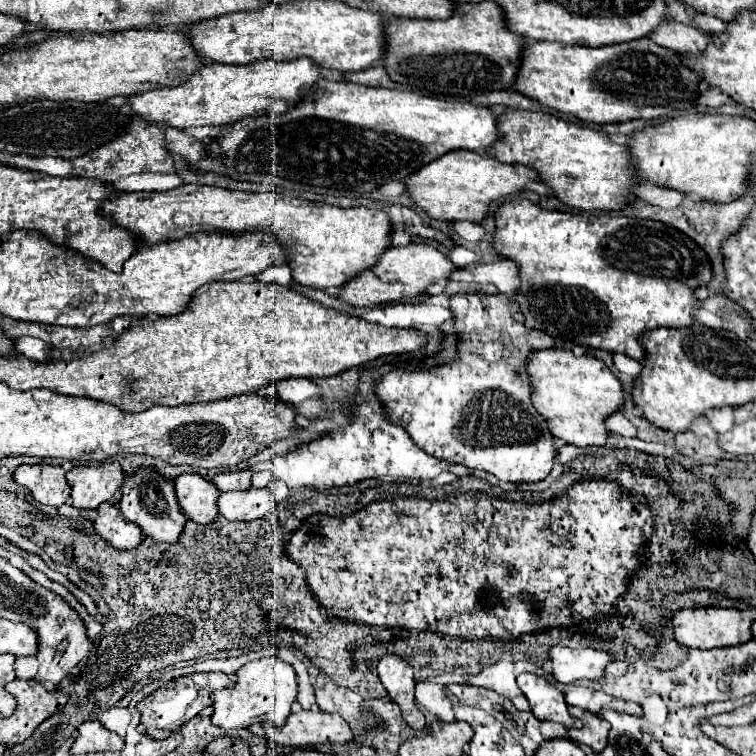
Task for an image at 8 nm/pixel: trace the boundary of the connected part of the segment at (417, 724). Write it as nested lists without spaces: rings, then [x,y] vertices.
[[[386,654],[378,662],[380,682],[384,684],[390,698],[400,706],[404,720],[414,730],[424,730],[424,714],[414,700],[414,670],[396,654]]]

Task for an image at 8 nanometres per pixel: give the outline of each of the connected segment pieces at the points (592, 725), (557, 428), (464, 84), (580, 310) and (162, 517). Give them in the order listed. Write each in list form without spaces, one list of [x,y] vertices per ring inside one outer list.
[[[584,712],[582,714],[582,728],[570,728],[568,734],[574,742],[588,744],[598,754],[606,746],[608,730],[610,730],[610,724],[604,718],[590,714],[590,712]]]
[[[546,348],[532,352],[526,370],[534,388],[532,402],[556,438],[580,448],[606,446],[610,432],[604,420],[622,408],[624,386],[602,360],[590,354],[574,356],[564,348]]]
[[[492,2],[478,4],[458,4],[456,12],[448,20],[408,20],[408,18],[388,18],[386,20],[388,50],[382,60],[394,82],[406,84],[430,98],[468,102],[476,94],[490,90],[506,90],[516,82],[516,74],[522,62],[522,52],[526,38],[512,32],[504,20],[504,10]]]
[[[512,200],[512,202],[506,202],[498,208],[494,248],[504,258],[516,260],[520,264],[522,288],[512,296],[512,300],[520,304],[528,328],[544,330],[552,336],[562,338],[562,340],[578,342],[580,346],[590,346],[590,348],[600,348],[600,350],[610,350],[610,352],[622,352],[622,354],[626,354],[634,360],[644,360],[644,356],[646,356],[646,350],[644,350],[644,344],[642,344],[644,332],[650,332],[650,330],[660,328],[660,326],[686,328],[686,326],[692,326],[696,322],[694,310],[700,308],[700,300],[696,298],[696,290],[702,284],[710,282],[710,278],[712,278],[712,264],[710,264],[704,248],[700,248],[684,232],[680,232],[680,230],[676,230],[668,224],[654,222],[654,220],[642,220],[642,218],[628,218],[628,216],[606,216],[606,214],[594,216],[594,214],[588,214],[588,212],[586,214],[582,214],[582,212],[572,214],[572,212],[562,212],[562,210],[546,210],[546,208],[542,208],[542,206],[538,206],[530,200]]]
[[[140,468],[136,474],[126,476],[122,484],[122,500],[120,500],[120,510],[126,520],[138,524],[144,532],[144,536],[164,542],[164,544],[174,544],[186,524],[186,516],[182,514],[176,492],[174,492],[174,482],[170,478],[164,478],[160,472],[154,468]]]

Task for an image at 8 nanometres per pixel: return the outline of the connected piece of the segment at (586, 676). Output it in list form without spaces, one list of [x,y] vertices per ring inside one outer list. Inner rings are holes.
[[[554,646],[550,650],[552,674],[558,682],[570,684],[576,680],[602,680],[606,666],[614,660],[604,650]]]

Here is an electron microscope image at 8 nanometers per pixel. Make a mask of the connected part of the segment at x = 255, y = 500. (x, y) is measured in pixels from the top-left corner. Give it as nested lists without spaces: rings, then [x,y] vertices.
[[[250,488],[244,492],[222,492],[218,510],[228,520],[256,520],[274,510],[274,498],[268,488]]]

